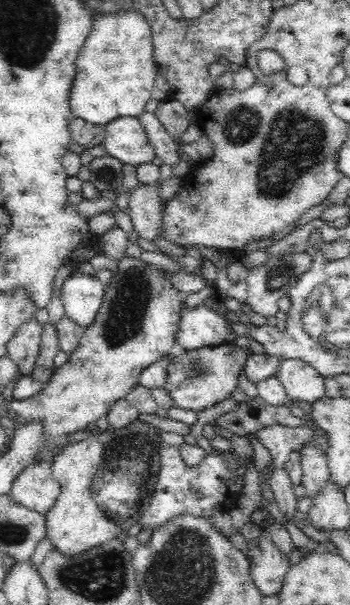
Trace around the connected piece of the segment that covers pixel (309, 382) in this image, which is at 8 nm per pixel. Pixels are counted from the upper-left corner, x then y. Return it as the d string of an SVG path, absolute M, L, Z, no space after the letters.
M299 359L282 360L274 377L284 388L290 403L314 404L325 398L325 379Z

